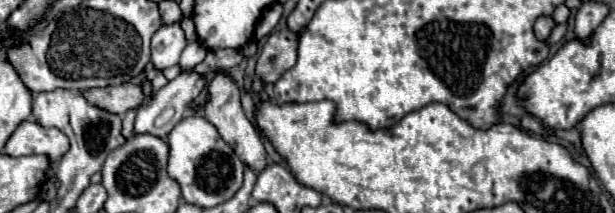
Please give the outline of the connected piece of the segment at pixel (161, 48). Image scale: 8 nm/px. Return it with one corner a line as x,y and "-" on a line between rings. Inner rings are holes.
170,24
170,26
162,26
154,38
152,38
152,64
156,70
166,70
174,64
178,64
180,54
186,46
186,38
184,32
180,28
180,24

